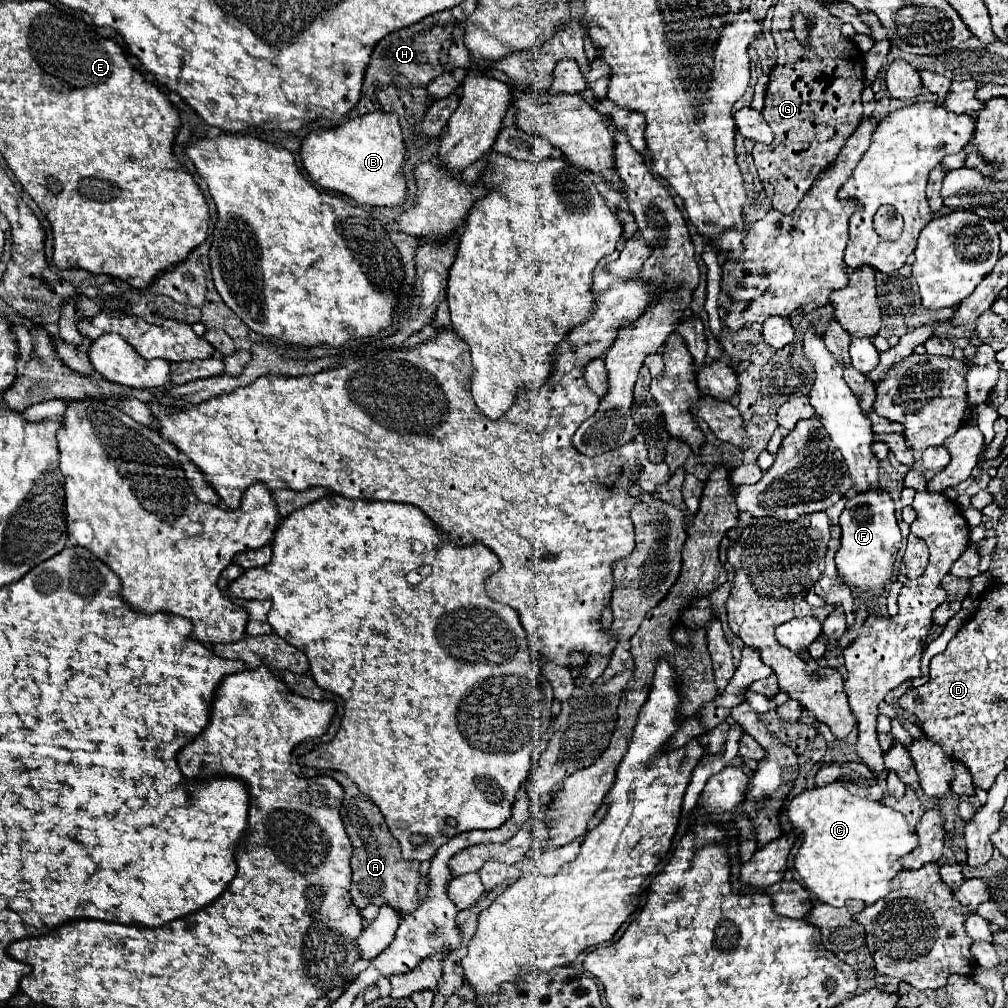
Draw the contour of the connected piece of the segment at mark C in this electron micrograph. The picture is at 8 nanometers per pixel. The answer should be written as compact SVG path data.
M840 784L810 788L792 798L788 818L802 840L794 858L794 868L816 896L816 902L844 906L846 900L874 904L890 894L890 882L902 872L900 858L918 846L916 830L906 818L880 802L870 802L850 794Z

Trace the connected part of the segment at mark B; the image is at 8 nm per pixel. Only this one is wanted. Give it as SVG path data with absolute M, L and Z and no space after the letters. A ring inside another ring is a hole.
M374 112L362 118L352 118L340 128L330 128L330 130L320 130L318 134L310 134L302 142L300 154L308 176L324 190L342 192L358 204L380 206L380 208L394 208L406 200L408 188L406 188L406 178L402 176L402 168L406 164L406 146L404 146L404 138L396 114Z

